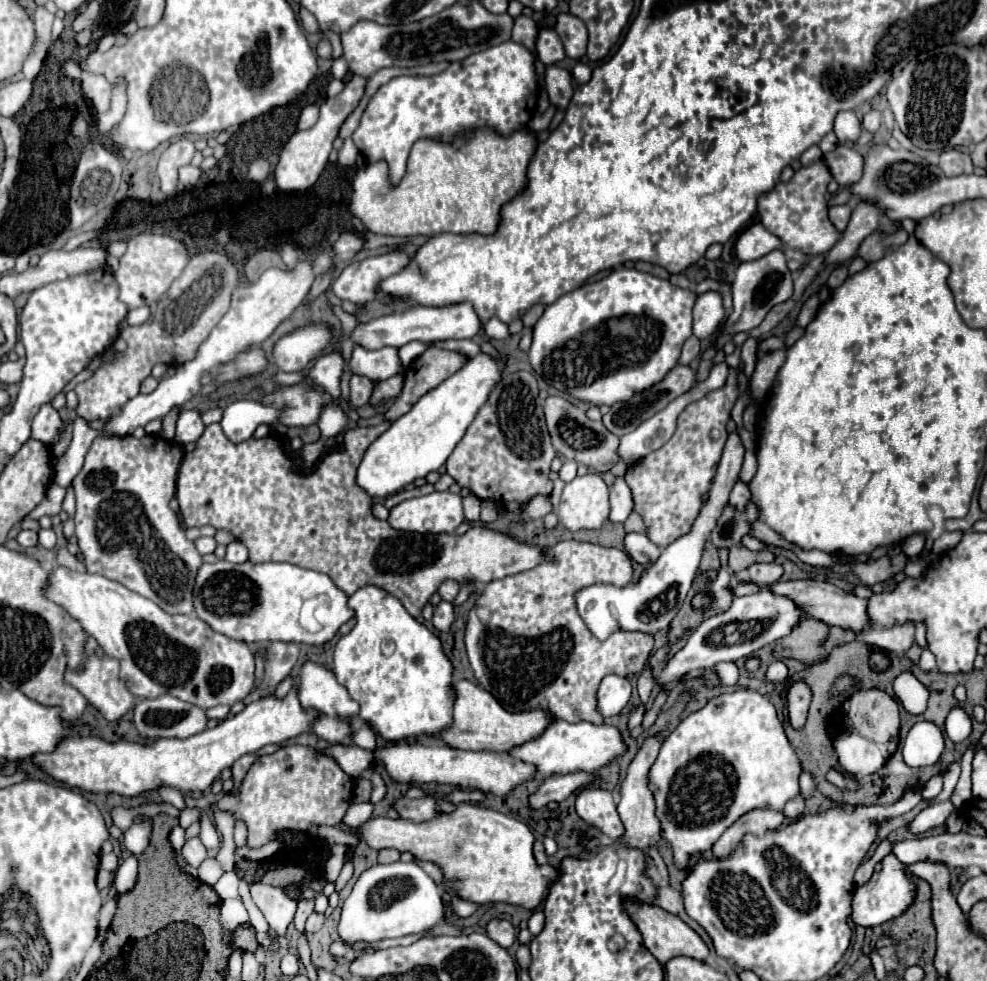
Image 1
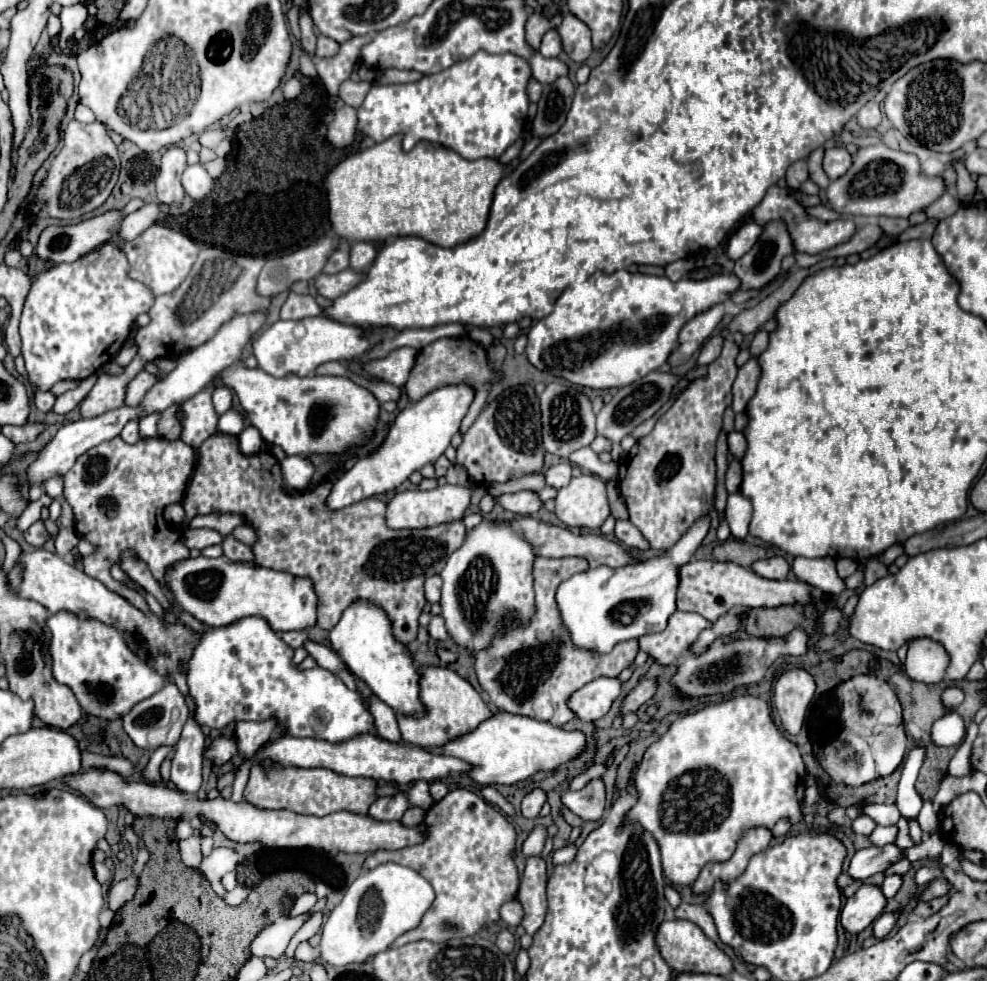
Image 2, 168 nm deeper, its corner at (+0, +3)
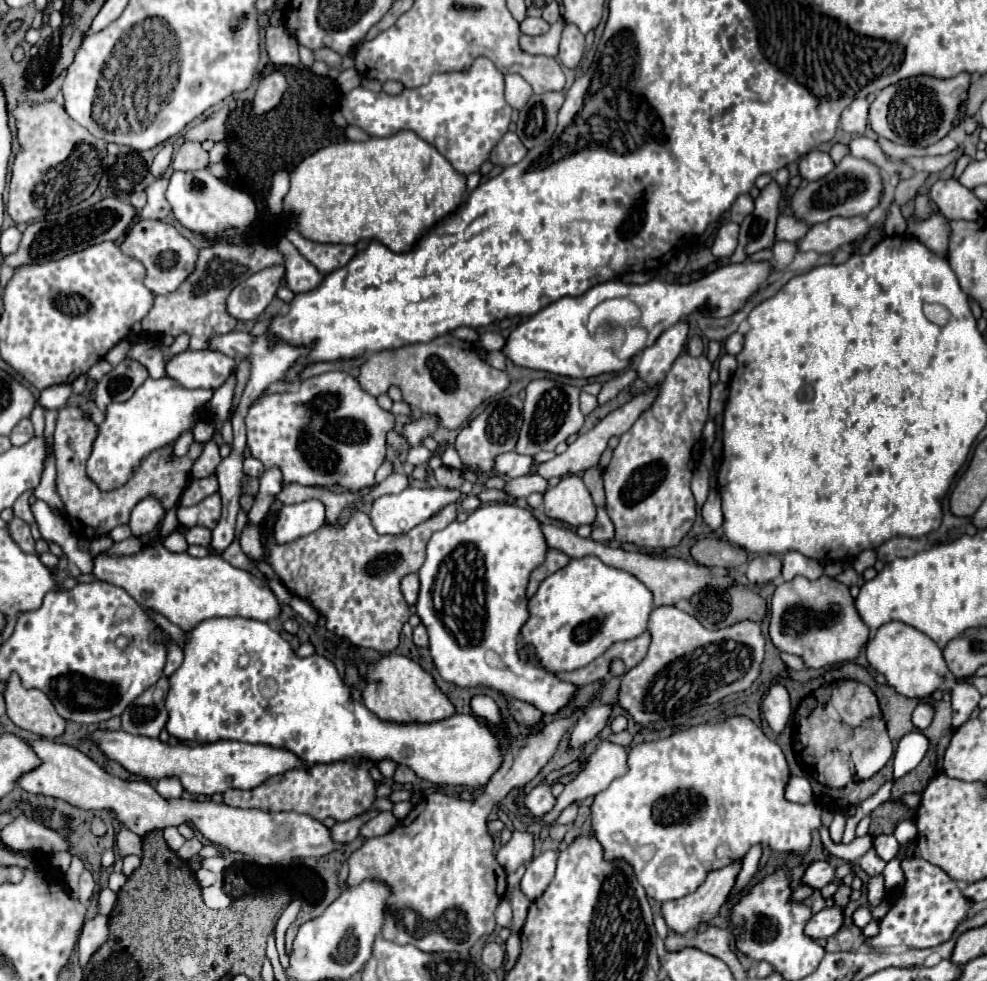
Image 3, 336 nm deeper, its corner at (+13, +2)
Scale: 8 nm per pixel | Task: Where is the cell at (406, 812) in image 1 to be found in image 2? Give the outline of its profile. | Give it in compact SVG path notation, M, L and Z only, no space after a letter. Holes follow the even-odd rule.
M399 793L393 797L379 797L371 807L369 807L369 817L375 821L399 821L403 813L407 811L407 795Z

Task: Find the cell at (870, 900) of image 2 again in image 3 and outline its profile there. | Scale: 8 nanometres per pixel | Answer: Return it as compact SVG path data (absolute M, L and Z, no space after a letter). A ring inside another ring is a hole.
M830 906L818 912L816 916L810 918L806 926L806 934L812 938L830 938L834 936L844 922L844 908L842 906Z

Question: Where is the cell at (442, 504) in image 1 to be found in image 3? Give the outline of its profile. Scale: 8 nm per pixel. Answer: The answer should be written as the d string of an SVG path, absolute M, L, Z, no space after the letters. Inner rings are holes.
M438 486L438 488L406 488L400 494L376 498L372 504L370 518L372 518L372 524L378 534L402 534L402 532L410 532L420 522L426 522L428 518L432 518L434 514L444 510L448 504L454 504L458 498L460 498L458 490L448 490L442 486Z

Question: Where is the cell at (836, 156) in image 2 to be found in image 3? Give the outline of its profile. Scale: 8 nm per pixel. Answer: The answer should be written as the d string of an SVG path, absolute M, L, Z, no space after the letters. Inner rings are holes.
M812 150L800 160L800 176L806 180L820 180L834 170L834 162L828 152Z

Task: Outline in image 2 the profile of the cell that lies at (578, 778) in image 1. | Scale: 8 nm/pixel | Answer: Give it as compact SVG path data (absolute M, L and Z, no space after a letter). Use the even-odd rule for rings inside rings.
M533 789L521 803L521 815L525 819L535 819L541 811L541 805L547 801L547 795L541 789Z

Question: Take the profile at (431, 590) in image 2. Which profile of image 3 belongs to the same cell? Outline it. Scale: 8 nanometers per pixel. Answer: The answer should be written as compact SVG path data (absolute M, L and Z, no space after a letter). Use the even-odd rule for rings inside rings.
M408 574L402 580L402 594L406 598L408 604L416 604L418 602L418 592L420 592L420 580L418 574Z

